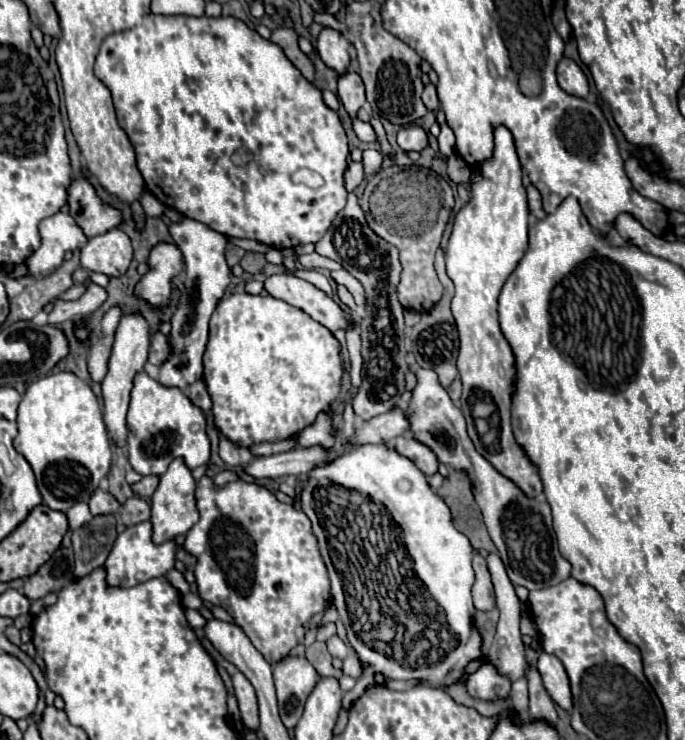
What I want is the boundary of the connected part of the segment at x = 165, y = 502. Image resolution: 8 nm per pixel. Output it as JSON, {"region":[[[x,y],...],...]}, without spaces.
{"region":[[[176,458],[168,466],[168,470],[160,476],[160,484],[152,496],[152,542],[154,544],[176,540],[180,534],[186,534],[198,522],[194,490],[196,490],[196,482],[190,470],[182,462],[182,458]]]}

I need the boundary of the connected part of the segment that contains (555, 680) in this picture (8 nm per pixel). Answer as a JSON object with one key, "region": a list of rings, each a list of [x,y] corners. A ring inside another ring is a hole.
{"region":[[[542,652],[538,656],[538,670],[542,674],[542,682],[544,682],[544,688],[550,694],[550,698],[560,708],[570,710],[572,692],[570,692],[570,680],[568,680],[568,674],[566,674],[562,662],[556,656]]]}

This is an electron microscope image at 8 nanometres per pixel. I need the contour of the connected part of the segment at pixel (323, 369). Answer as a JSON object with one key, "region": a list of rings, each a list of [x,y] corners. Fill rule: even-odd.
{"region":[[[230,294],[228,298],[222,298],[210,318],[210,340],[208,340],[208,348],[204,354],[204,382],[206,388],[210,392],[212,398],[212,412],[214,412],[214,422],[216,426],[222,430],[222,434],[226,438],[230,438],[234,444],[240,446],[250,446],[252,442],[264,442],[264,440],[284,440],[290,438],[294,434],[298,434],[302,428],[306,428],[308,424],[312,424],[316,420],[316,414],[326,410],[332,400],[336,400],[340,396],[340,376],[342,376],[342,358],[340,358],[340,344],[338,340],[330,334],[330,330],[326,330],[322,324],[314,322],[308,314],[304,314],[302,310],[276,300],[272,296],[252,296],[252,294]]]}

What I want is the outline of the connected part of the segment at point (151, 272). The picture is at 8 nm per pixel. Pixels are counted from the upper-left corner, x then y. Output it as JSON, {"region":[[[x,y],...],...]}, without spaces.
{"region":[[[158,242],[148,256],[148,272],[138,280],[134,294],[152,308],[166,308],[174,290],[172,280],[184,270],[184,258],[172,242]]]}

